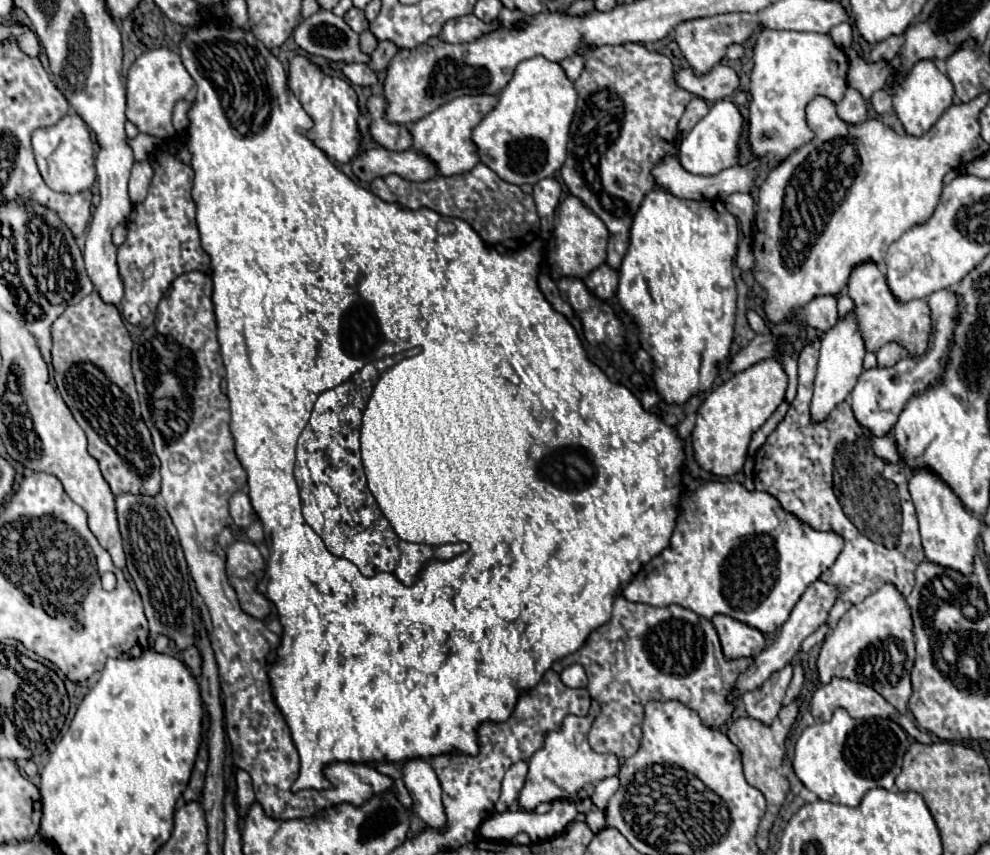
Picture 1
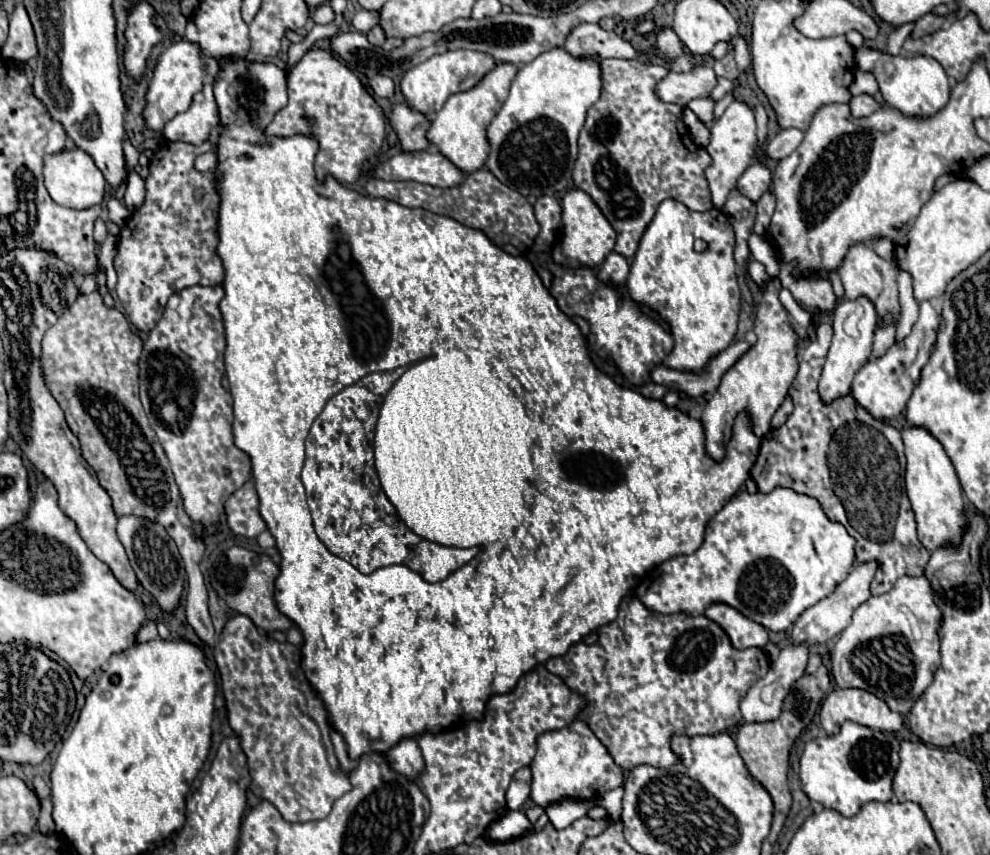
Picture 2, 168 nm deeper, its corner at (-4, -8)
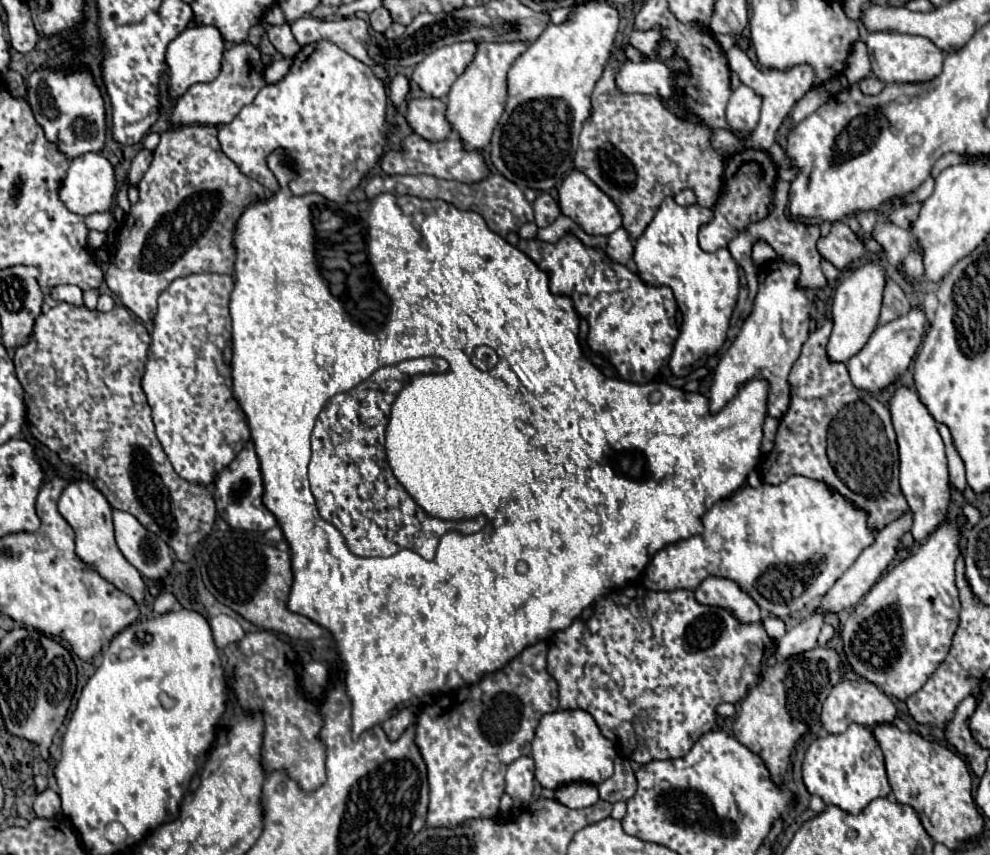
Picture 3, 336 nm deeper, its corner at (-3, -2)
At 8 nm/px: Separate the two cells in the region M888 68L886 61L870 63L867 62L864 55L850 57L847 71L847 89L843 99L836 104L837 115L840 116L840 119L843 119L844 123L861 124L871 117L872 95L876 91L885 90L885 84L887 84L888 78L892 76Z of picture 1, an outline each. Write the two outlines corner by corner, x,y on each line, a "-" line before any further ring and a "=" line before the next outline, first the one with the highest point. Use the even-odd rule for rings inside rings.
850,57
847,71
847,86
853,87
863,96
867,107
873,108
872,95
876,91
885,90
888,78
892,76
886,61
879,63
867,62
866,57
=
847,86
843,99
836,104
836,111
840,119
848,124
861,124
871,117
871,110
863,96
850,86

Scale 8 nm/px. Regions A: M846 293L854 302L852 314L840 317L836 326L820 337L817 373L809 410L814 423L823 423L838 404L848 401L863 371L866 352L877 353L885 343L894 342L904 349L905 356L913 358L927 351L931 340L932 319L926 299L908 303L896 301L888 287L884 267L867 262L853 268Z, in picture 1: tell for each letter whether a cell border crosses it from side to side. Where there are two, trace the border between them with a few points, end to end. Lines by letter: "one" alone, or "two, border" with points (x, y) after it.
A: two, border (852, 312), (860, 331), (863, 345), (867, 351)

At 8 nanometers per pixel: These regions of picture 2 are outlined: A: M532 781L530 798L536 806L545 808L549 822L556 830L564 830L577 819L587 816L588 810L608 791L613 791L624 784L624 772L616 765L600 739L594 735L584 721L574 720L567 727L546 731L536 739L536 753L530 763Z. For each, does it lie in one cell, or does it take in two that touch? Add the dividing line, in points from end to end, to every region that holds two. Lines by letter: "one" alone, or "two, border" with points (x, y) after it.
A: two, border (595, 803), (586, 799), (566, 797), (551, 802), (545, 808)

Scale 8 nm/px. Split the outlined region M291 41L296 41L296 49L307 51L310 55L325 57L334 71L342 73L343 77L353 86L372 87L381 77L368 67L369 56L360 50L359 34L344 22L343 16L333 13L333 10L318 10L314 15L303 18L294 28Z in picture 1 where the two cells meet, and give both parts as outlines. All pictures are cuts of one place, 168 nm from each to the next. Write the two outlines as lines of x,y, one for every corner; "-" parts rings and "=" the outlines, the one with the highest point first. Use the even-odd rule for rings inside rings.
318,10
314,15
303,18
294,28
291,41
296,41
296,49
307,51
310,55
325,57
336,62
368,64
369,56
360,50
359,34
344,22
343,16
333,13
333,10
=
330,60
329,64
334,71
342,73
343,77
353,86
358,85
370,88
381,80
381,77
379,77
375,71
372,71
372,69
370,69
370,67
365,63
345,63

